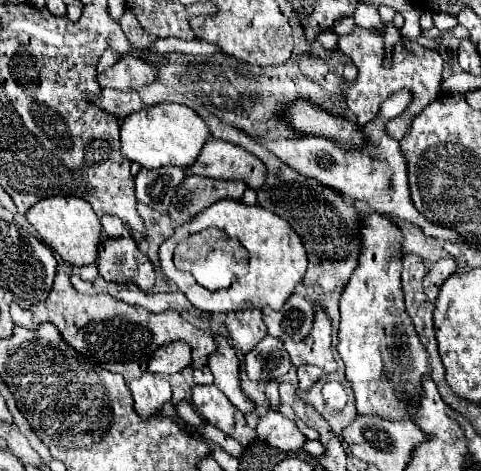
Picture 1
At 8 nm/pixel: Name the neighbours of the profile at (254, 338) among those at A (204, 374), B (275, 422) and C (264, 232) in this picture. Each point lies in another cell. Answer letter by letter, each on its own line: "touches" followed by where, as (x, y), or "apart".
A: apart
B: apart
C: touches (242, 310)

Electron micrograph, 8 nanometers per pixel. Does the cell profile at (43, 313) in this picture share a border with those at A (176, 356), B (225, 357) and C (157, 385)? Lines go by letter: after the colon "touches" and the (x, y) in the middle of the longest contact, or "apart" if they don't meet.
A: touches (170, 342)
B: touches (214, 350)
C: touches (138, 376)

